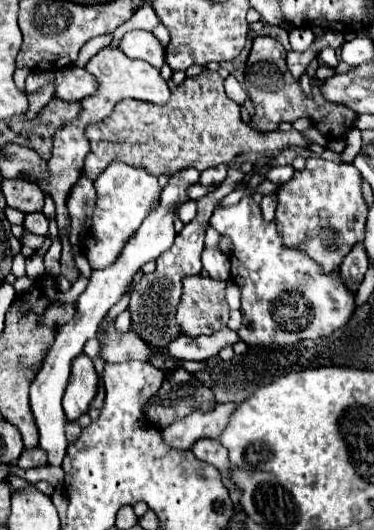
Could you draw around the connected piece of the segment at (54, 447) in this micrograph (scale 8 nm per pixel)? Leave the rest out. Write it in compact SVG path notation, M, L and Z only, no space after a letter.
M158 206L154 212L150 212L146 216L146 220L142 222L142 226L136 230L134 238L130 238L130 242L124 246L122 254L118 256L118 260L114 264L110 264L104 270L92 270L90 276L90 284L88 288L78 296L78 310L76 316L64 324L62 328L56 330L56 340L54 346L50 348L46 362L42 366L42 370L38 372L38 376L34 378L32 386L30 386L30 410L34 414L38 432L40 432L40 448L48 454L48 464L52 466L60 466L66 454L66 416L62 410L62 394L70 376L70 364L72 360L82 352L82 346L86 340L94 338L98 332L98 324L102 322L102 318L106 316L106 312L122 298L122 294L126 294L126 288L130 286L134 274L150 260L156 260L162 252L166 252L172 242L174 242L174 212L166 210L164 206Z

